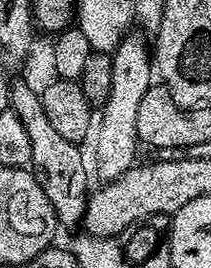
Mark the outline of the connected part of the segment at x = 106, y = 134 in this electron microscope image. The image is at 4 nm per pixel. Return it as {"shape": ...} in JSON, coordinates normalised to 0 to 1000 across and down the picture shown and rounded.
{"shape":[[[616,123],[573,149],[550,183],[526,194],[526,332],[507,377],[469,414],[469,455],[450,474],[460,537],[441,549],[441,578],[460,590],[460,638],[483,672],[512,675],[602,646],[654,604],[649,549],[659,522],[640,481],[640,448],[659,425],[659,377],[678,377],[678,347],[730,321],[735,235],[716,216],[716,175],[687,164],[687,146],[654,123]]]}

